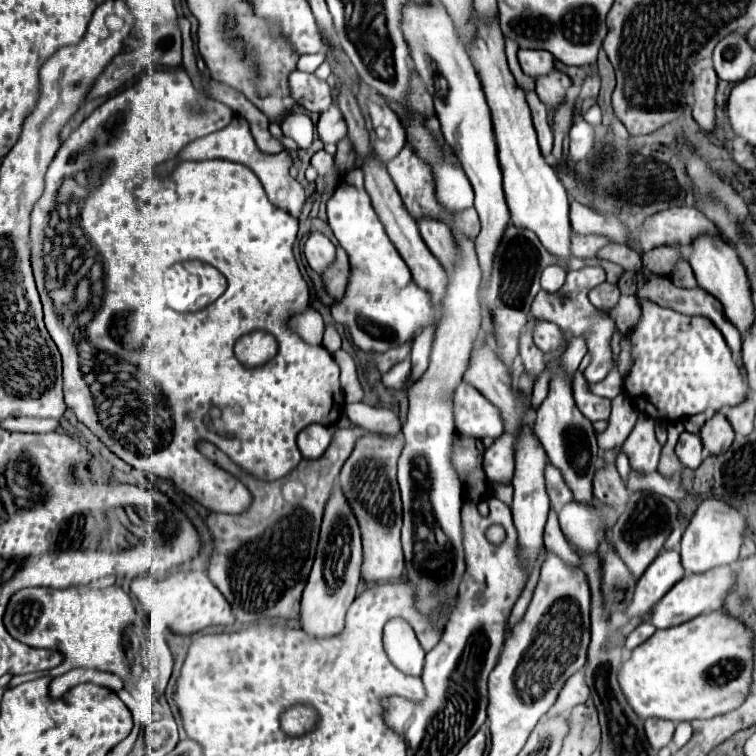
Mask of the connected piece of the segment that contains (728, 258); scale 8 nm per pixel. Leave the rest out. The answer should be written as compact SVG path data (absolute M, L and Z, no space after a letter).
M700 234L690 244L688 262L694 270L698 286L706 292L712 292L712 296L716 296L720 304L724 304L728 320L732 320L732 324L736 324L744 334L744 328L748 328L748 324L752 322L752 298L748 296L748 280L744 276L744 268L740 268L740 260L736 252L732 252L732 246L720 240L720 236L716 234Z

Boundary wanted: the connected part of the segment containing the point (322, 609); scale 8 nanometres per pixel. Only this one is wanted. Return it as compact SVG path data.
M336 486L324 510L316 560L302 596L302 614L300 614L302 630L306 630L312 636L334 636L344 630L346 610L354 602L358 584L362 580L362 560L364 558L362 558L362 538L358 520L344 492L340 490L340 486Z

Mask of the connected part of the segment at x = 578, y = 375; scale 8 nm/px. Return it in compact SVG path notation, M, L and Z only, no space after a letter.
M580 370L574 372L572 388L574 388L576 406L580 408L580 412L584 416L588 416L592 422L596 422L596 420L608 420L608 416L610 416L610 400L602 398L602 396L596 396L596 394L590 392L588 382L584 378L584 372L580 372Z

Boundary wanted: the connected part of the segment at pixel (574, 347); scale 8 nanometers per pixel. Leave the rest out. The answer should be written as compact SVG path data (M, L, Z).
M580 336L580 338L572 338L572 340L570 340L570 344L568 344L568 348L566 348L564 356L562 356L562 366L564 366L564 370L568 372L570 378L572 378L572 372L578 368L580 360L584 358L586 350L588 350L588 348L586 348L586 340L584 340L584 336Z

